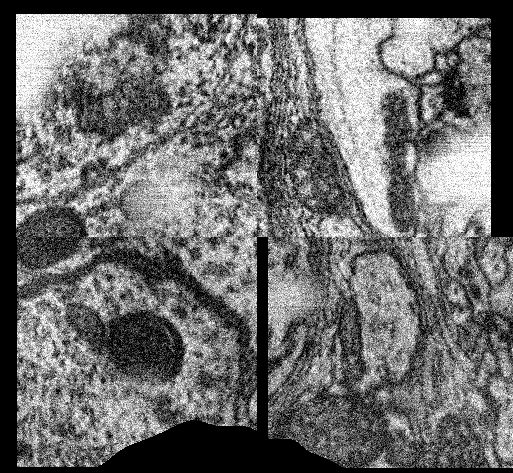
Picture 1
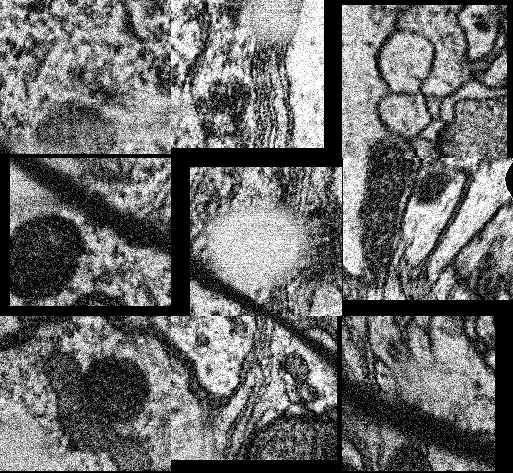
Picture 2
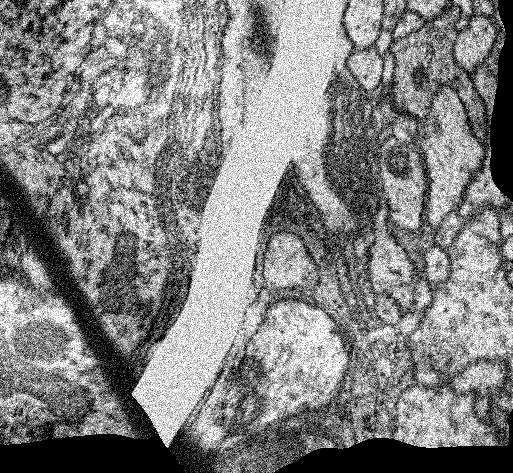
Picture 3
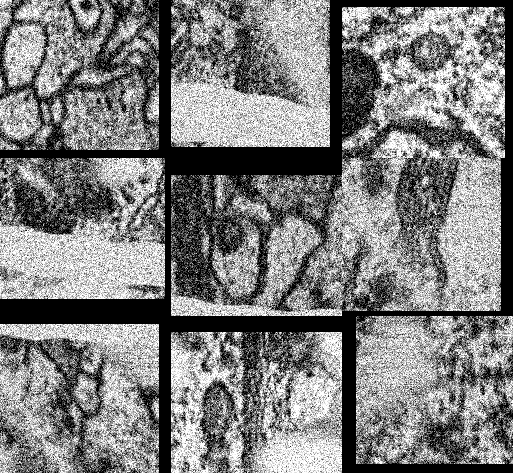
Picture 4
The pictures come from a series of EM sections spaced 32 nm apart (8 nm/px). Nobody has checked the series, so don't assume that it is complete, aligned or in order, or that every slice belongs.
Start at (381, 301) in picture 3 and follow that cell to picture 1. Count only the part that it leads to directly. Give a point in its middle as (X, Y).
(457, 296)

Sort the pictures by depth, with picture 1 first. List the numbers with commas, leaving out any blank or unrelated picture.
1, 4, 2, 3

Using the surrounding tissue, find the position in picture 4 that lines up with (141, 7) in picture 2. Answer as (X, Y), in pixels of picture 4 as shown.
(480, 345)

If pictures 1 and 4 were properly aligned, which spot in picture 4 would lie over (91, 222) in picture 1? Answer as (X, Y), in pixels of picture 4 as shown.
(383, 69)

